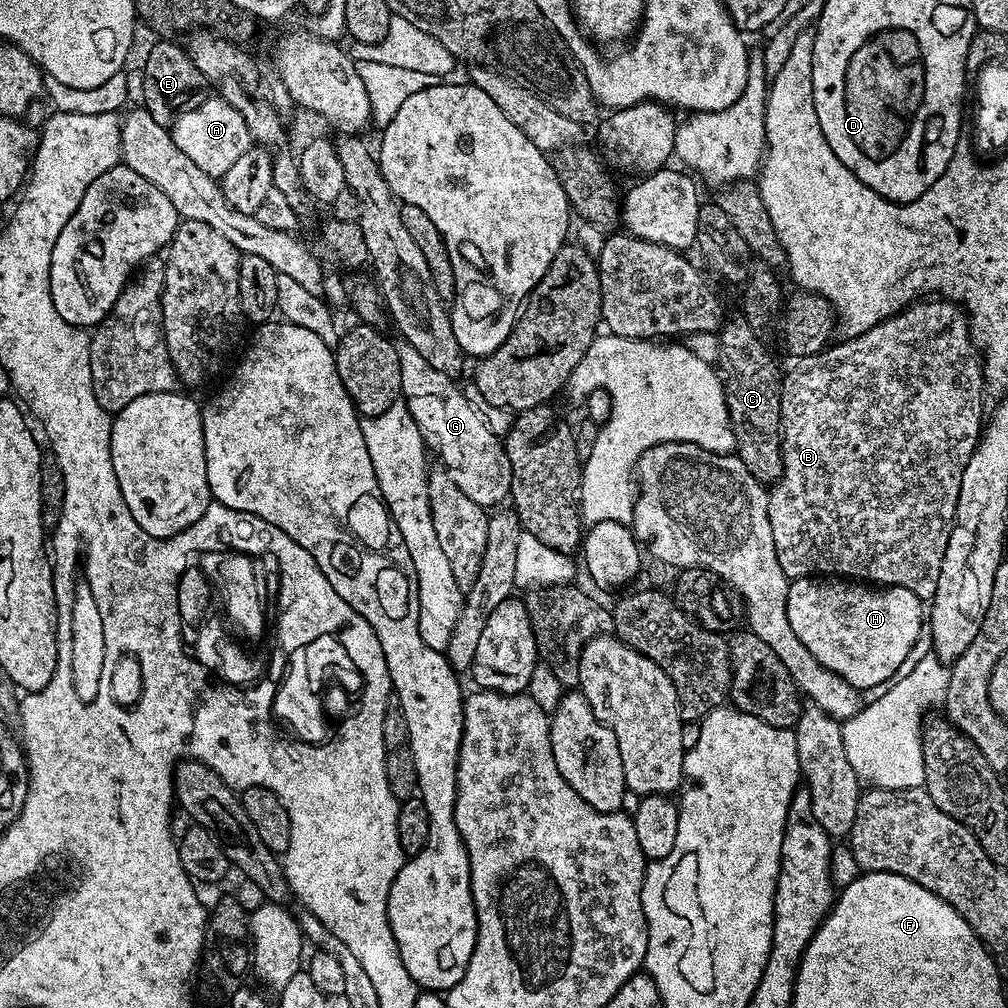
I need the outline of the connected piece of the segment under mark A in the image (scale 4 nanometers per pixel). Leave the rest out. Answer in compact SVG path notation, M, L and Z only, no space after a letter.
M209 98L202 102L202 106L182 114L170 125L170 131L174 146L178 146L178 150L182 150L182 154L186 154L186 158L190 158L198 170L217 178L224 177L226 170L230 170L230 166L234 166L234 162L238 162L246 150L254 147L246 118L221 98Z

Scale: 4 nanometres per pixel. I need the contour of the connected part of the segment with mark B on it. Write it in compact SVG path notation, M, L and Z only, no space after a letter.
M943 298L921 299L902 309L897 316L866 330L866 334L858 334L843 342L845 344L833 343L813 356L799 357L795 361L796 369L785 371L780 381L780 449L784 452L784 473L771 485L768 494L770 530L774 534L778 562L790 578L835 574L840 578L905 588L921 602L928 602L938 590L938 574L942 574L942 558L946 554L946 542L950 542L952 523L956 517L962 472L966 462L970 462L970 454L976 448L986 420L982 356L972 338L970 321L964 309L959 303Z

